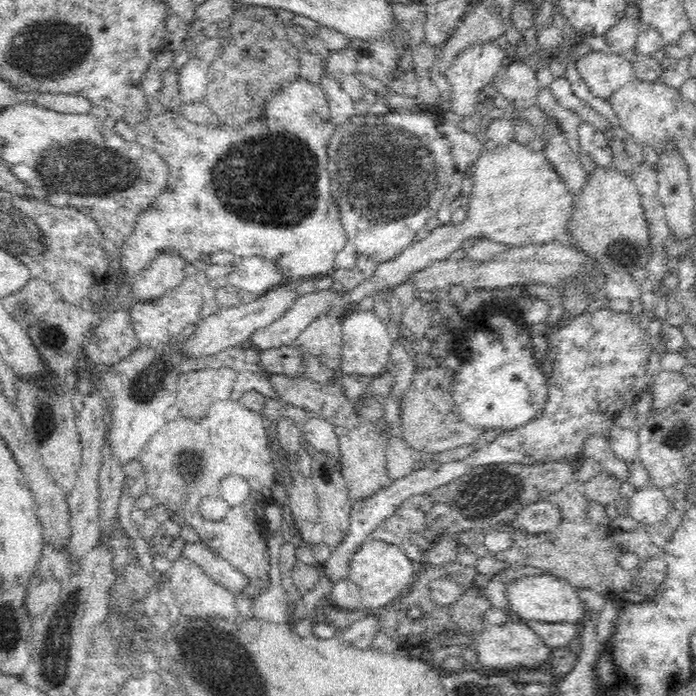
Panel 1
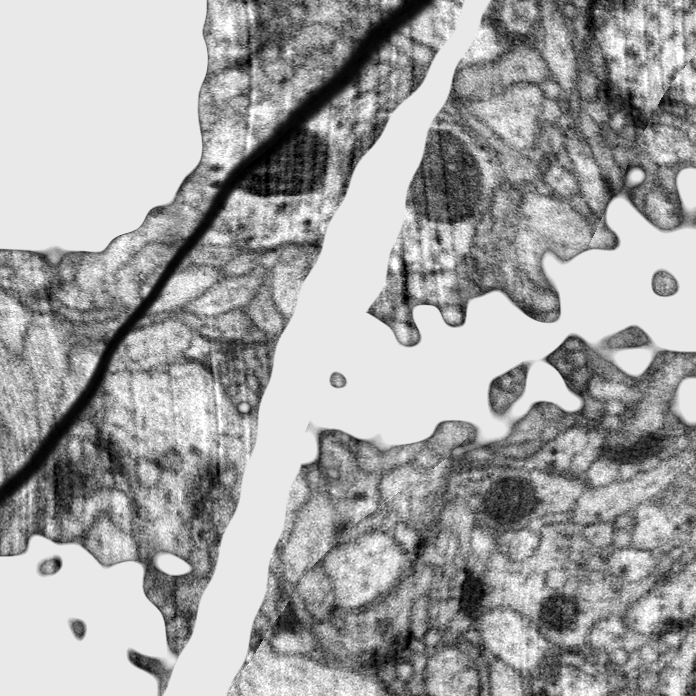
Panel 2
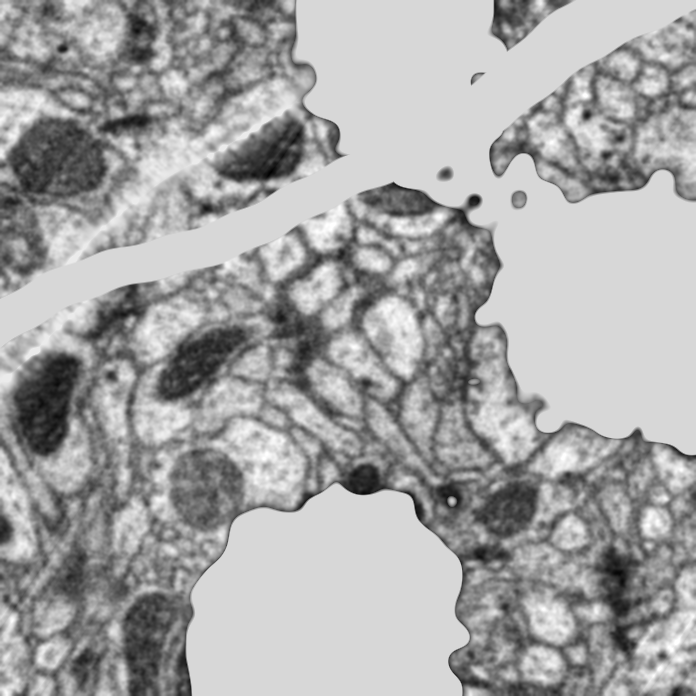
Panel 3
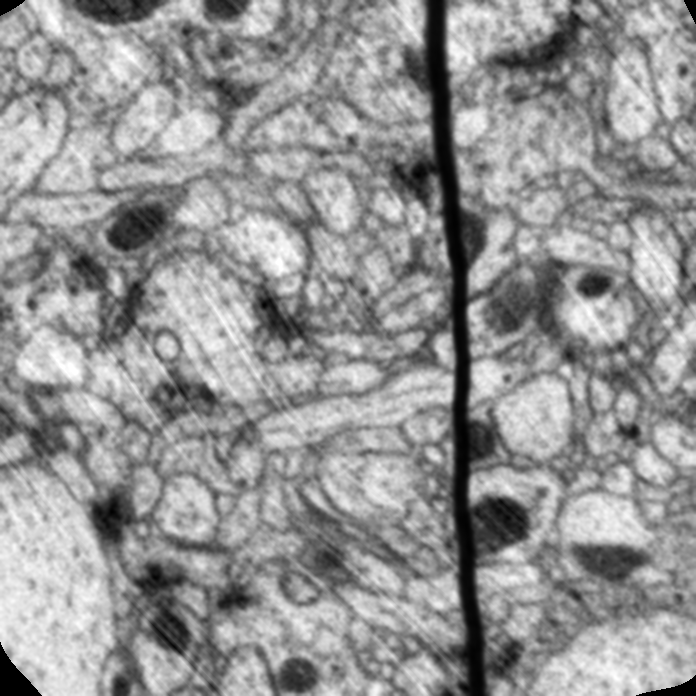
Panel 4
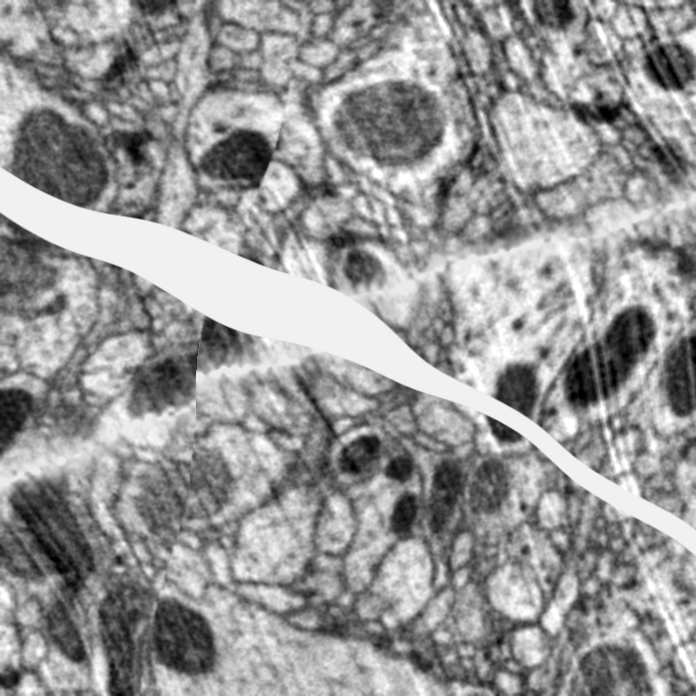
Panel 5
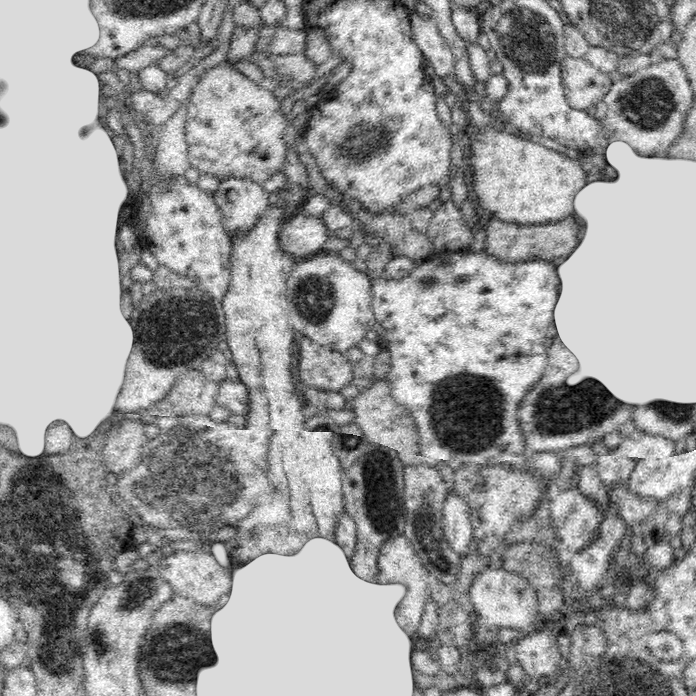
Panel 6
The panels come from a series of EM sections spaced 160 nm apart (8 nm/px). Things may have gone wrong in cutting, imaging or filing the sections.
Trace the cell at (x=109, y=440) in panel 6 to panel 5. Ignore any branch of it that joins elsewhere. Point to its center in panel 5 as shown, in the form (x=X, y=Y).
(x=109, y=524)

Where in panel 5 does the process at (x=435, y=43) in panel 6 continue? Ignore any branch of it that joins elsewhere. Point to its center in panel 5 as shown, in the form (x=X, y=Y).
(x=479, y=47)

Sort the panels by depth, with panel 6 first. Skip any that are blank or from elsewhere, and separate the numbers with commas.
6, 5, 3, 1, 2, 4

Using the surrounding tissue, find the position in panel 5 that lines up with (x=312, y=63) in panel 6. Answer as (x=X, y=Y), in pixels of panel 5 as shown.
(x=312, y=48)

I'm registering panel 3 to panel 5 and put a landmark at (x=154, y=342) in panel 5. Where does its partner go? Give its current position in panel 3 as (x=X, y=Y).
(x=194, y=306)

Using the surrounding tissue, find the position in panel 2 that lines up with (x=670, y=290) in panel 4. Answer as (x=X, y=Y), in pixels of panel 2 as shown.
(x=524, y=68)

